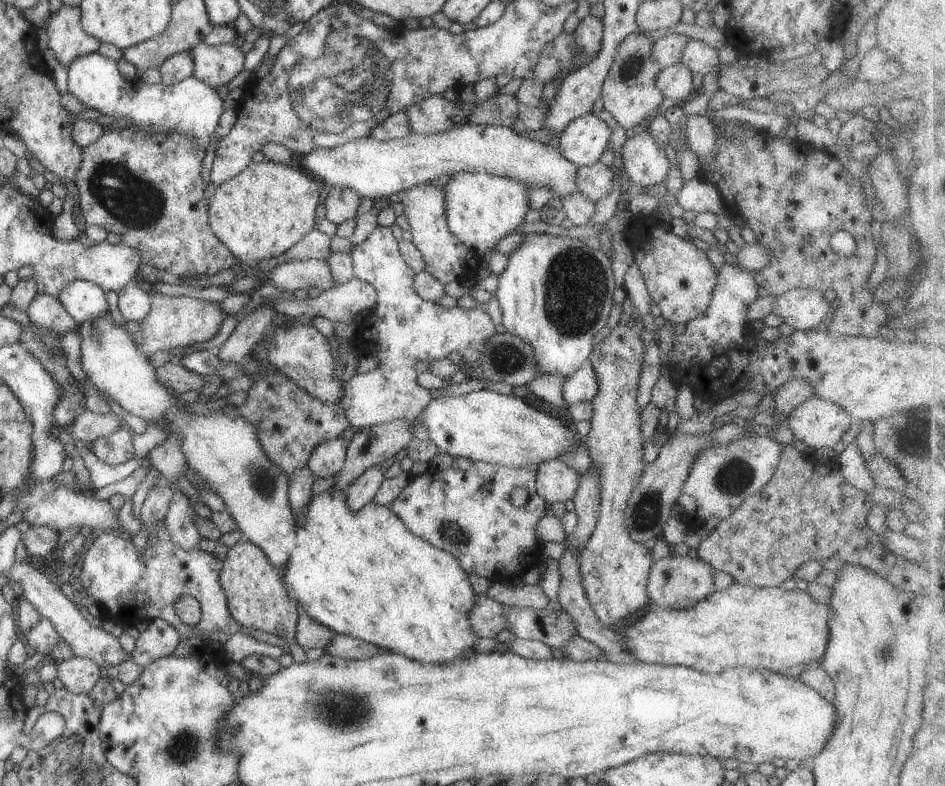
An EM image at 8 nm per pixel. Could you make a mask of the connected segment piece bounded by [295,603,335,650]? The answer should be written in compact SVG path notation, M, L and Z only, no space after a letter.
M302 604L299 606L299 620L295 631L295 643L302 649L323 649L335 636L332 630L310 618Z

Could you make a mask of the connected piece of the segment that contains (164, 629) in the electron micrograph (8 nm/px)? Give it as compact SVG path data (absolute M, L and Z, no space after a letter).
M150 619L147 622L148 627L138 636L136 647L130 655L136 664L144 668L154 660L172 655L182 641L178 632L163 619Z

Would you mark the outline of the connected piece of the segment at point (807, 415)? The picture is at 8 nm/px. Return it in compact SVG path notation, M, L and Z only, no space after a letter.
M812 395L793 408L787 424L796 440L816 451L832 448L853 423L854 420L841 406Z

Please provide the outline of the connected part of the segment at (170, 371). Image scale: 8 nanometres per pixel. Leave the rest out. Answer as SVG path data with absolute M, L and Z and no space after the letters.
M177 360L156 368L155 376L159 384L172 393L185 393L189 390L196 392L205 384L204 377L186 371Z

